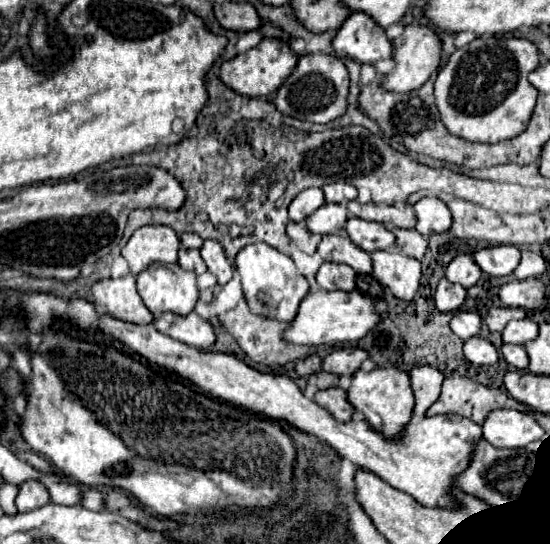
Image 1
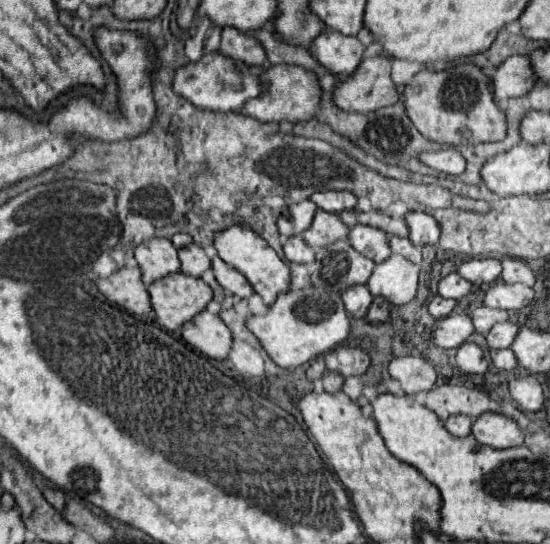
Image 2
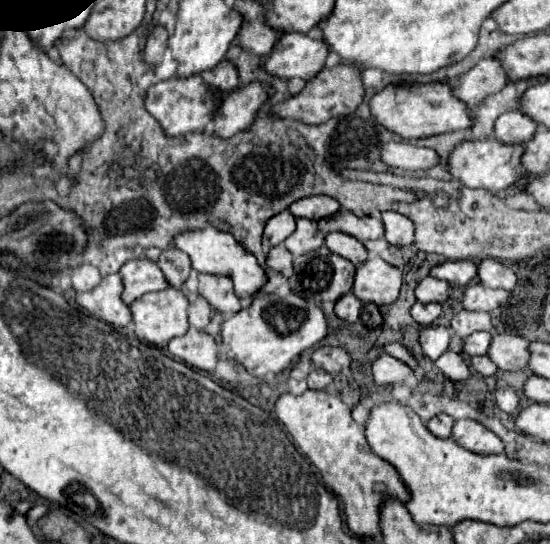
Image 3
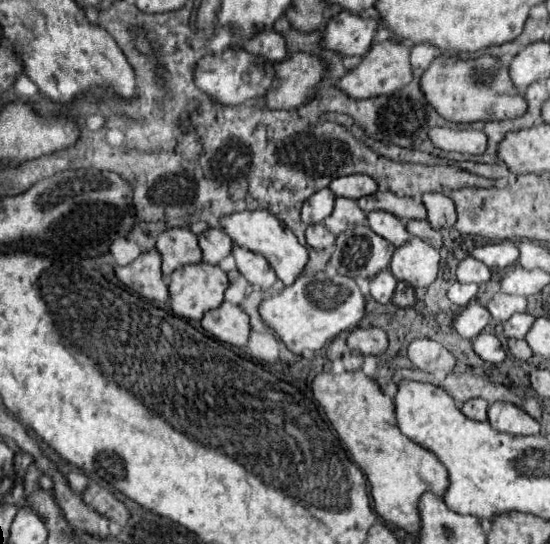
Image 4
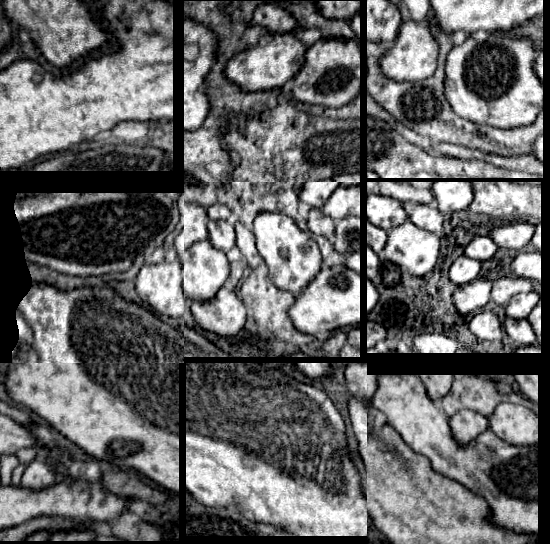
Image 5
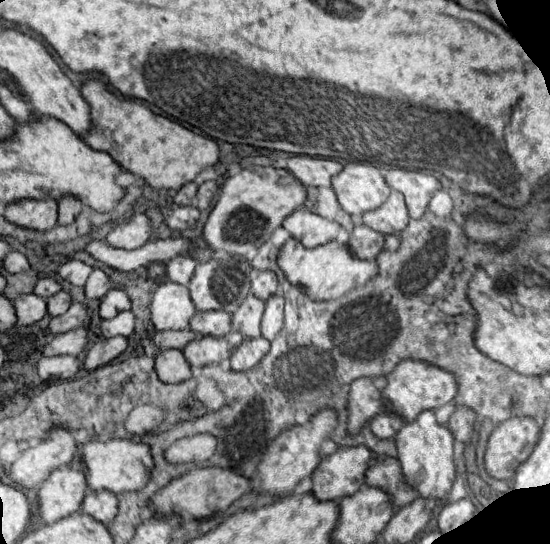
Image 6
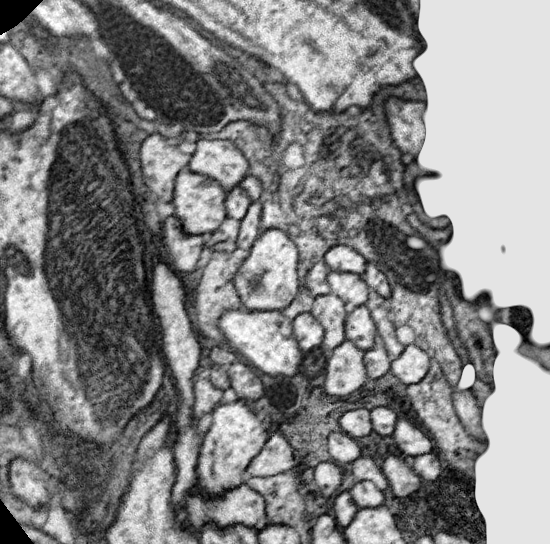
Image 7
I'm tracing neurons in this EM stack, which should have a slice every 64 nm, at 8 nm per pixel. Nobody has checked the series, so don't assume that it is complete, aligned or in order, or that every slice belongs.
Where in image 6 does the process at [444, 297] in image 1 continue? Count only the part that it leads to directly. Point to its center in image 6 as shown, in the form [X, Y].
[115, 302]

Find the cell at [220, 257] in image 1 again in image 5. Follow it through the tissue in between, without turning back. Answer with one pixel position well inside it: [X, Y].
[247, 242]

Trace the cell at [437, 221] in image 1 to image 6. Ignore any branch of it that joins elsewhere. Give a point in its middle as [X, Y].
[171, 365]

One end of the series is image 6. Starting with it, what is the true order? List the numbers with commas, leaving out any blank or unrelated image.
6, 3, 4, 2, 5, 7, 1

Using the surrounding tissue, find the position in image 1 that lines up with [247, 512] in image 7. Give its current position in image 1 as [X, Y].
[454, 433]

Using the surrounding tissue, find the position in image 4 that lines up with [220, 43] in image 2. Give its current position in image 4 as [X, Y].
[247, 33]

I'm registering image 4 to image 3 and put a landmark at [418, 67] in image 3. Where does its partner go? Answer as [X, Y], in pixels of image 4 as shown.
[462, 51]

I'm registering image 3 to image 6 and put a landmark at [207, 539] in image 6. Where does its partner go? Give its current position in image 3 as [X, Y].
[417, 69]

